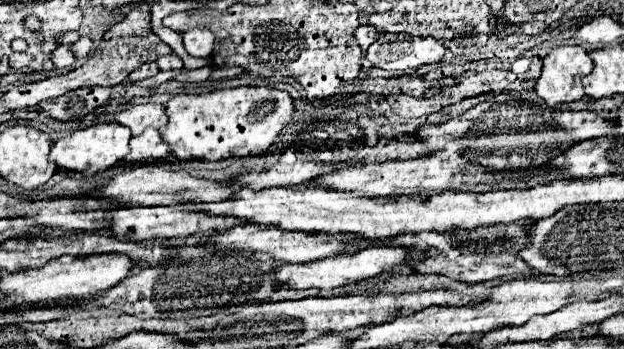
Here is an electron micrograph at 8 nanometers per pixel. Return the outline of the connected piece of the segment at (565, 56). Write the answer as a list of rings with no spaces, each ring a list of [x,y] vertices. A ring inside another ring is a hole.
[[[580,45],[554,47],[542,65],[542,75],[536,83],[536,93],[550,109],[584,97],[582,79],[594,69],[592,59]]]

